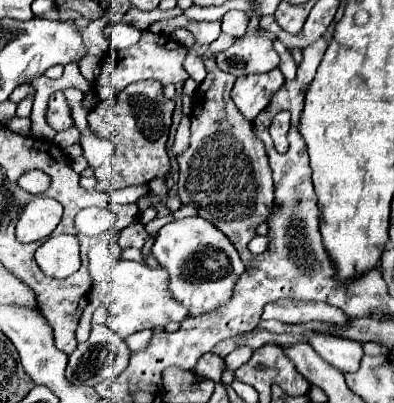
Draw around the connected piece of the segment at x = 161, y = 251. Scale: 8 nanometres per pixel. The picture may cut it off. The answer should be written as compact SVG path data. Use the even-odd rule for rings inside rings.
M200 216L174 220L160 228L152 254L160 266L168 270L170 292L190 310L190 316L198 316L226 304L236 278L240 278L244 270L244 262L240 260L234 244L230 244L230 240L214 224Z

